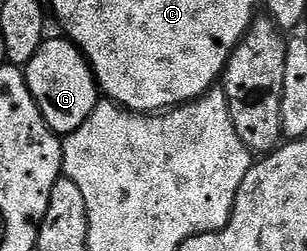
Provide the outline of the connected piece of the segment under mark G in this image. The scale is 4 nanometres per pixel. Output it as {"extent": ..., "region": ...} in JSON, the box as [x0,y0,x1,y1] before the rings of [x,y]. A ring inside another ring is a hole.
{"extent":[23,36,101,137],"region":[[[58,36],[48,37],[23,70],[28,90],[40,104],[45,123],[58,137],[79,128],[101,101],[101,93],[93,70],[84,54],[72,41]]]}

